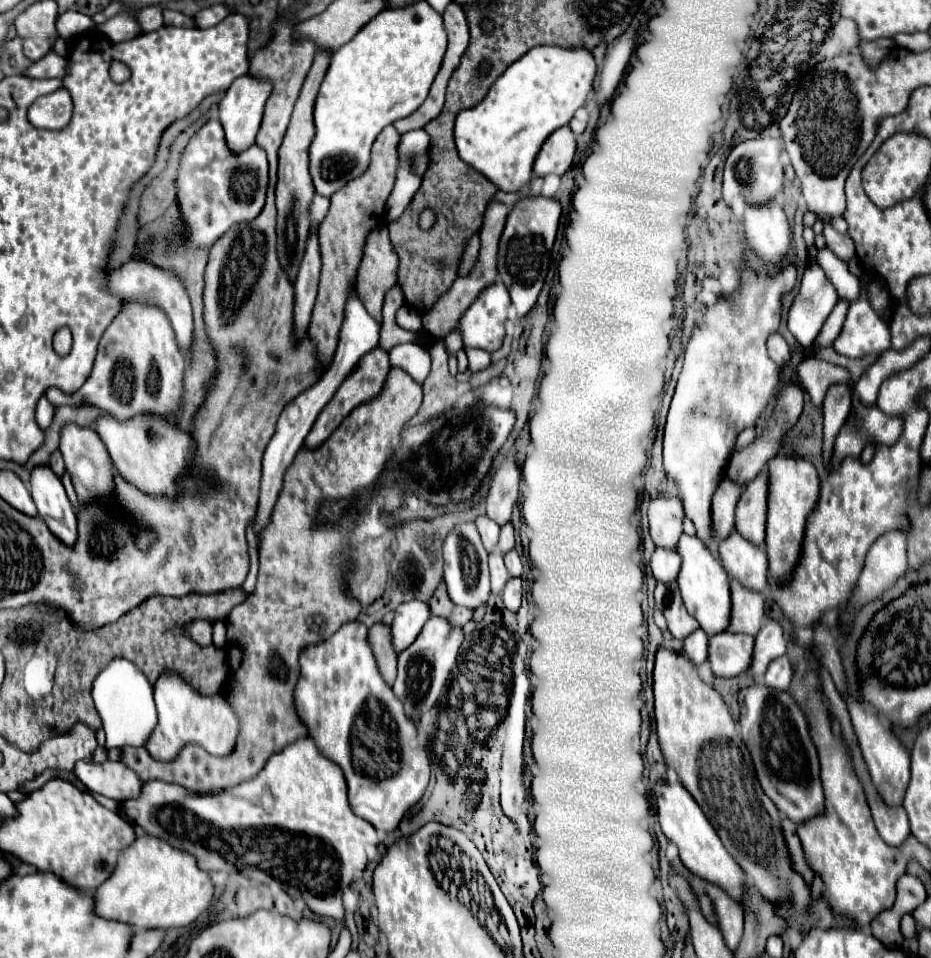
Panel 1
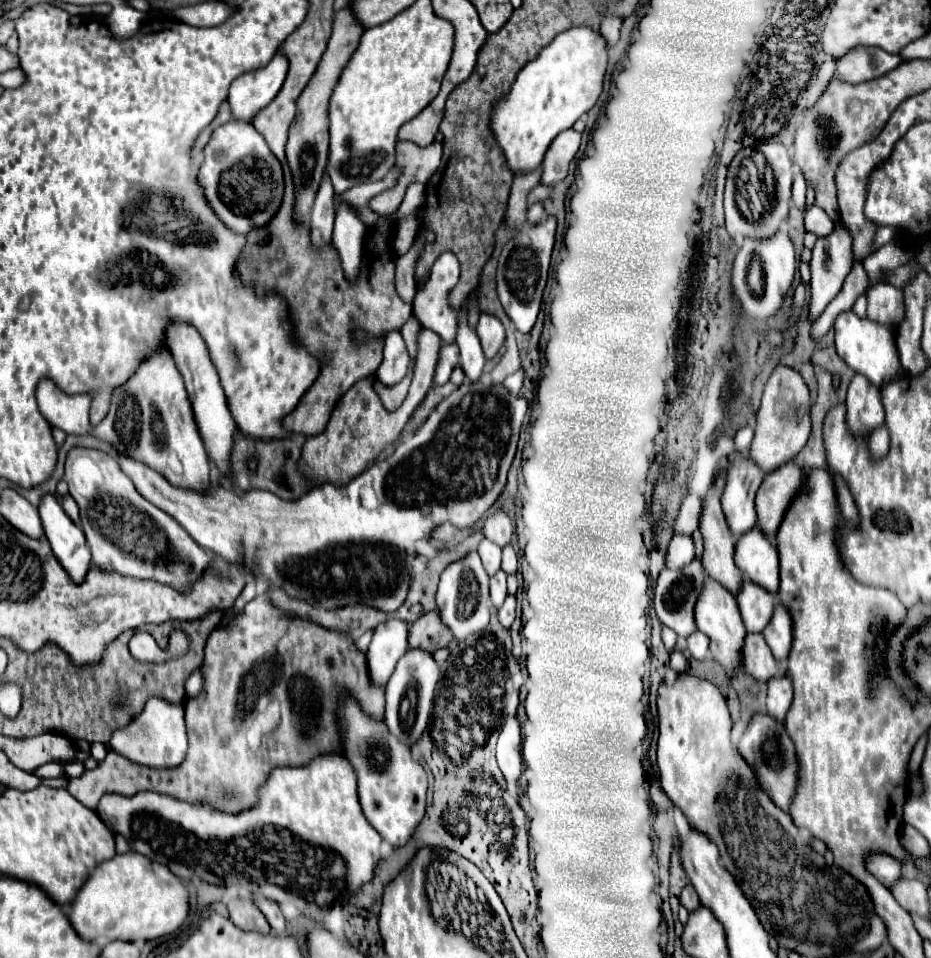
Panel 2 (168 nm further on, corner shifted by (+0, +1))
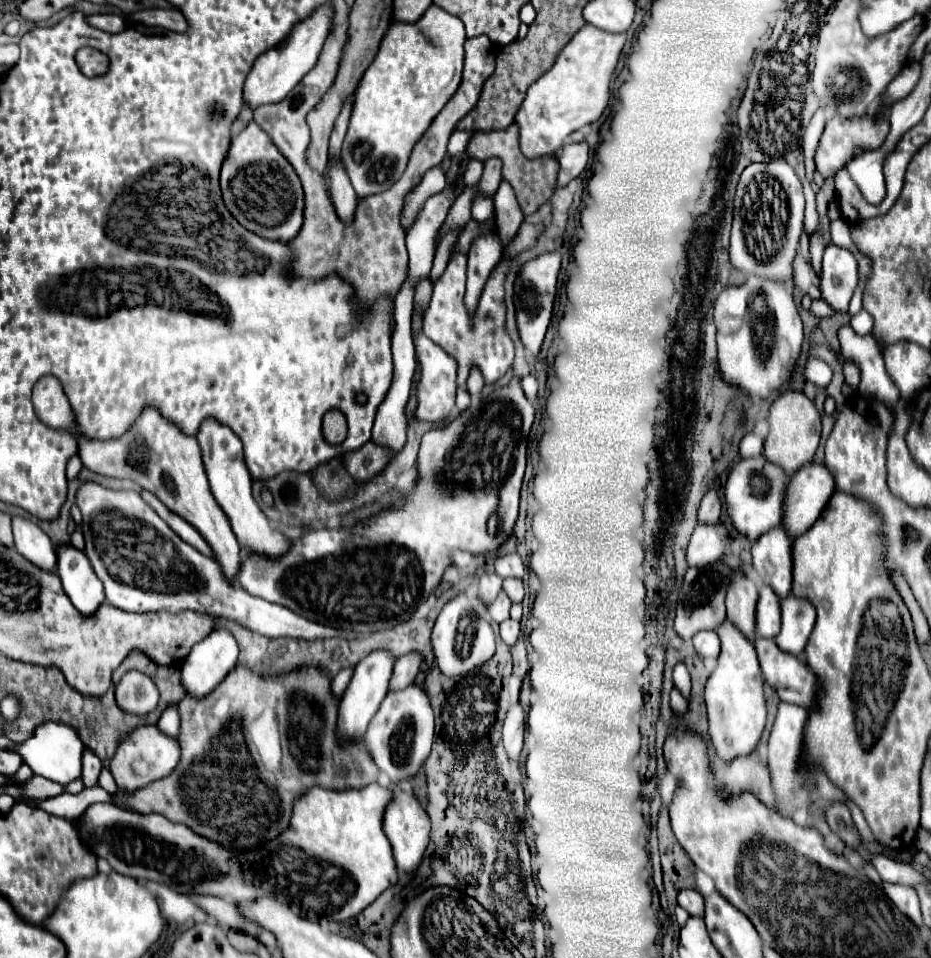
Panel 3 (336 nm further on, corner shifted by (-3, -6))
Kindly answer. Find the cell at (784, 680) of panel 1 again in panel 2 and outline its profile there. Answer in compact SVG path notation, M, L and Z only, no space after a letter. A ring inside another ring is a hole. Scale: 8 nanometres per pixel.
M788 676L772 678L768 682L768 716L776 718L776 722L786 720L786 712L792 704L792 682Z

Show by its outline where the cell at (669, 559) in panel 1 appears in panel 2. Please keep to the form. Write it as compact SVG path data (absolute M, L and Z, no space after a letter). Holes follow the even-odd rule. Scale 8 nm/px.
M676 534L670 542L668 554L666 554L666 564L674 568L684 568L688 562L694 560L694 540L692 536Z

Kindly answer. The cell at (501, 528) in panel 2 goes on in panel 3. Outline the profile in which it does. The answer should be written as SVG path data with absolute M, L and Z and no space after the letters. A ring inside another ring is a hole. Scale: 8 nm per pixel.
M507 553L503 557L495 557L493 565L495 565L495 571L501 577L519 577L519 579L523 579L523 575L525 575L523 561L517 553Z

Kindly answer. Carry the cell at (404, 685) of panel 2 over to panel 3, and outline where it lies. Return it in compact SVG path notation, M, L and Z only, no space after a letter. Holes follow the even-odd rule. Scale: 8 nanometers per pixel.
M411 683L401 691L387 693L385 701L381 703L379 711L375 713L375 717L367 727L365 743L377 767L383 773L387 773L391 781L403 781L413 777L429 757L433 743L433 727L435 727L435 715L431 695L425 689L425 685Z

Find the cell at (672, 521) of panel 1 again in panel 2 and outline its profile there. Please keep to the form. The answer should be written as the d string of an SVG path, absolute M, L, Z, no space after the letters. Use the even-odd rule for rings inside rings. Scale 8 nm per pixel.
M690 494L686 496L682 508L680 508L680 514L676 518L676 534L692 534L698 530L700 526L700 510L702 510L702 502L704 498L698 496L698 494Z

